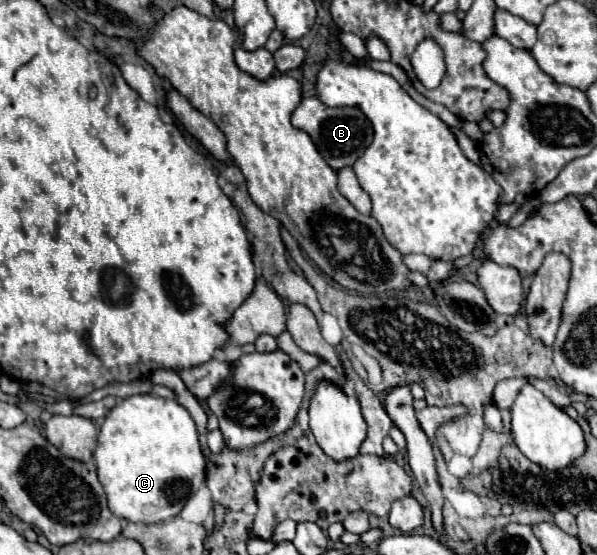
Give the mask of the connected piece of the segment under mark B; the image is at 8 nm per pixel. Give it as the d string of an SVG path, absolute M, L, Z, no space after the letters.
M316 96L302 98L298 108L292 112L292 126L304 130L312 138L316 150L332 170L352 166L374 138L372 124L360 108L328 108Z

